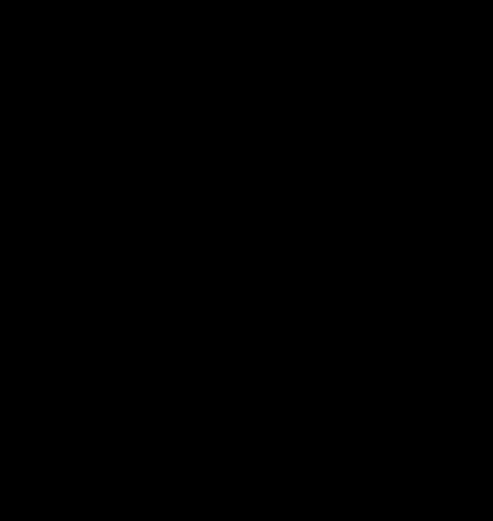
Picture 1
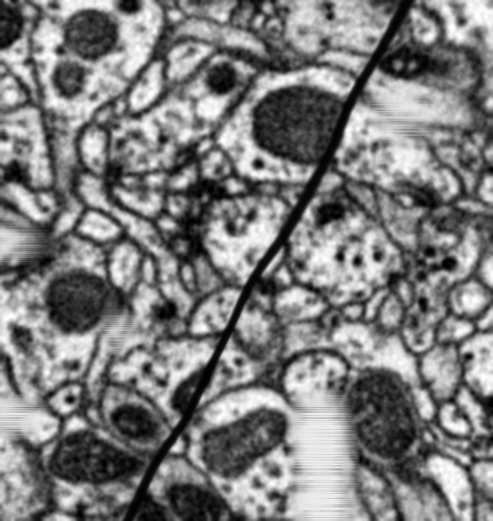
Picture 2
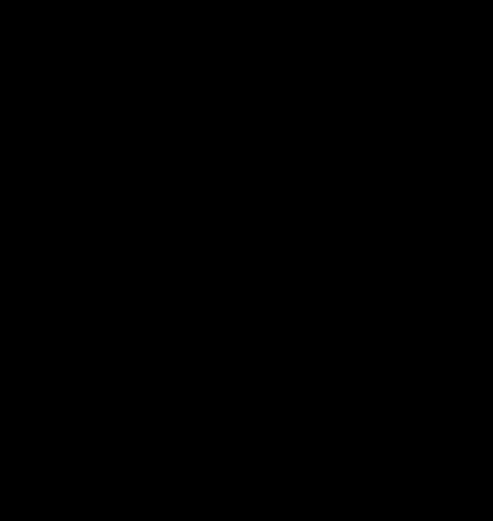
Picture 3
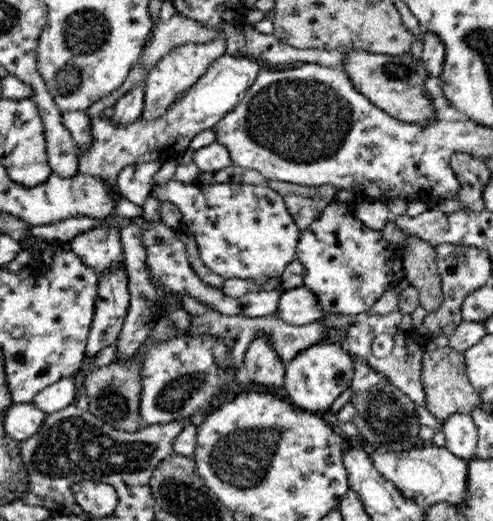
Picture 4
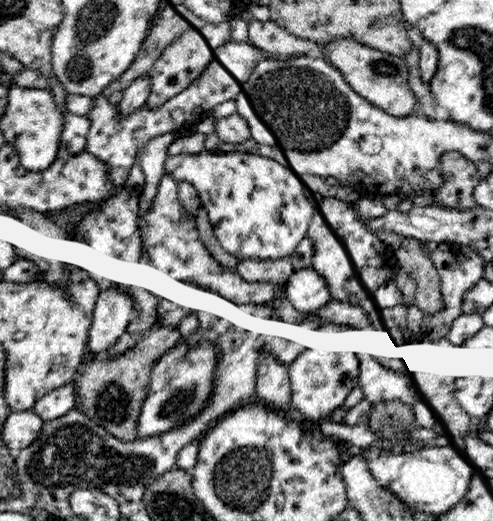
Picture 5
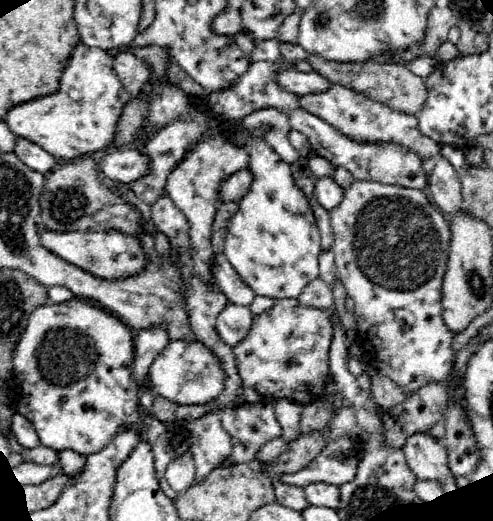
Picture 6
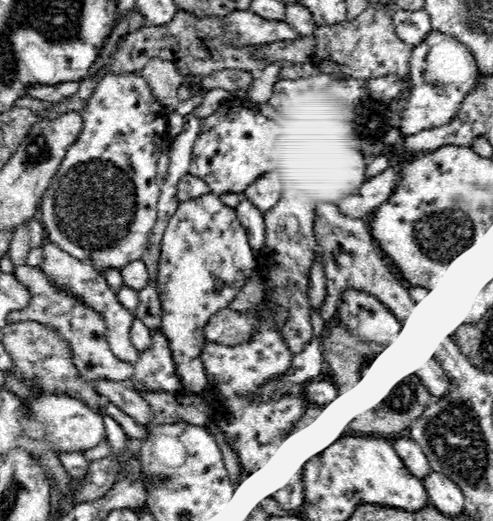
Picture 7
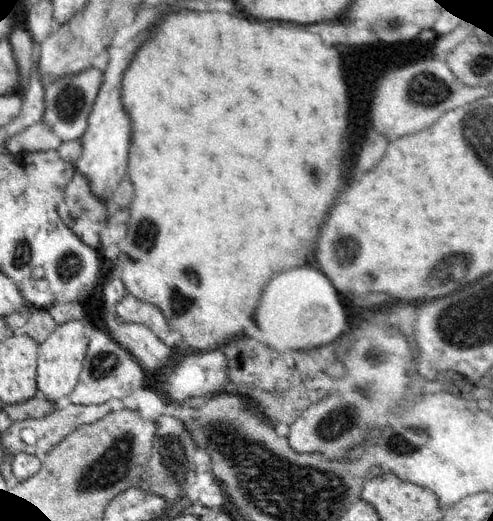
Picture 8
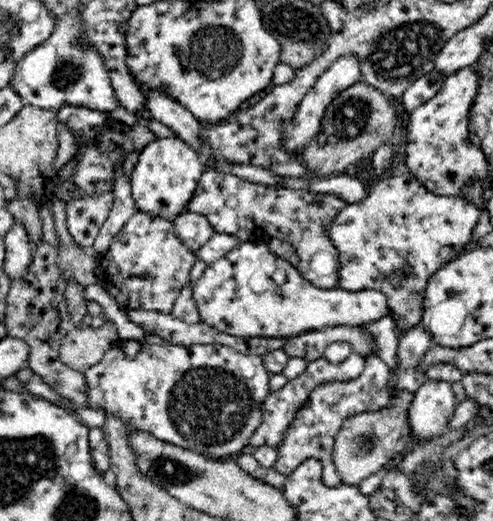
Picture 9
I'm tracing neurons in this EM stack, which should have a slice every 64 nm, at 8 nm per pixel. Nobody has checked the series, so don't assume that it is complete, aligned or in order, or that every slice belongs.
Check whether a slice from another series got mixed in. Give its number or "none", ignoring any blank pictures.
8

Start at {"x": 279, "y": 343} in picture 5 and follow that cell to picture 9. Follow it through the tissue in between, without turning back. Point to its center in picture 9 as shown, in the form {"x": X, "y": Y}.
{"x": 394, "y": 31}

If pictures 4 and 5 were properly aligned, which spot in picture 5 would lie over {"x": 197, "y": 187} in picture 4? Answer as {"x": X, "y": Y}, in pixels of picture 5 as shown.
{"x": 211, "y": 158}

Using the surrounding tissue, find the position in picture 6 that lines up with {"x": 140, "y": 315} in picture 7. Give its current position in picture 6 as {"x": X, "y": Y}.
{"x": 309, "y": 162}

